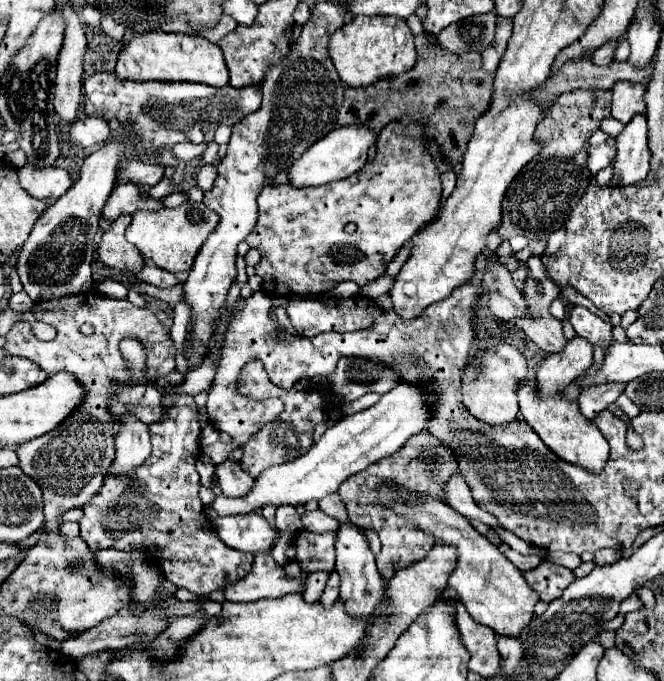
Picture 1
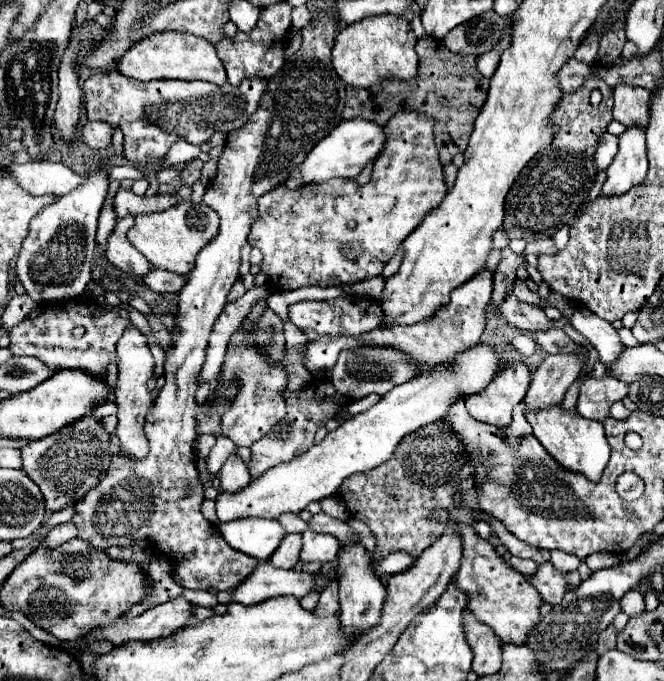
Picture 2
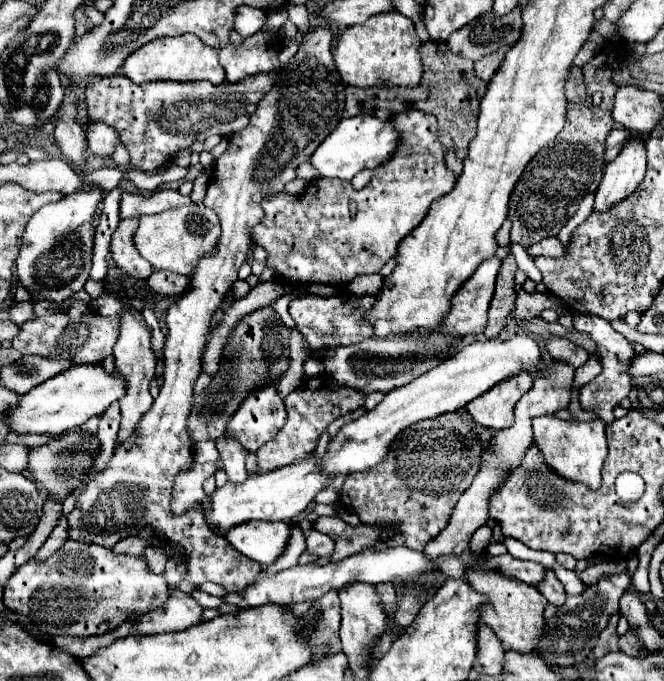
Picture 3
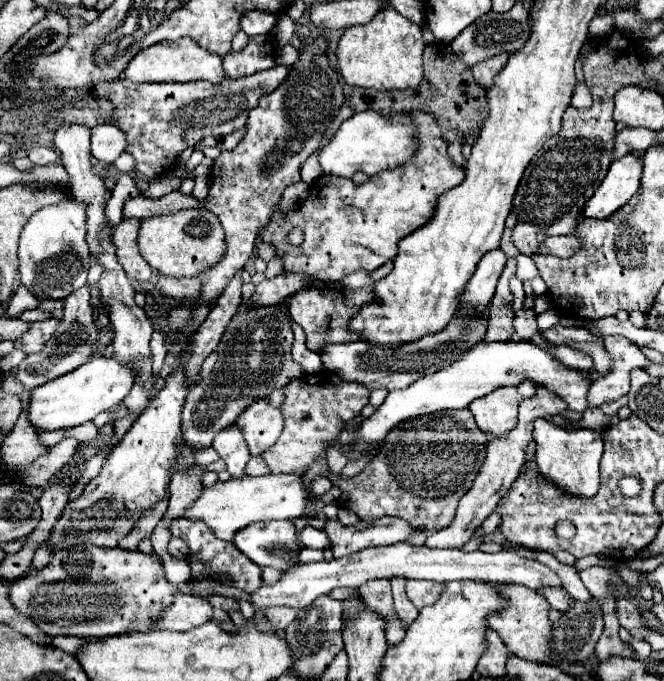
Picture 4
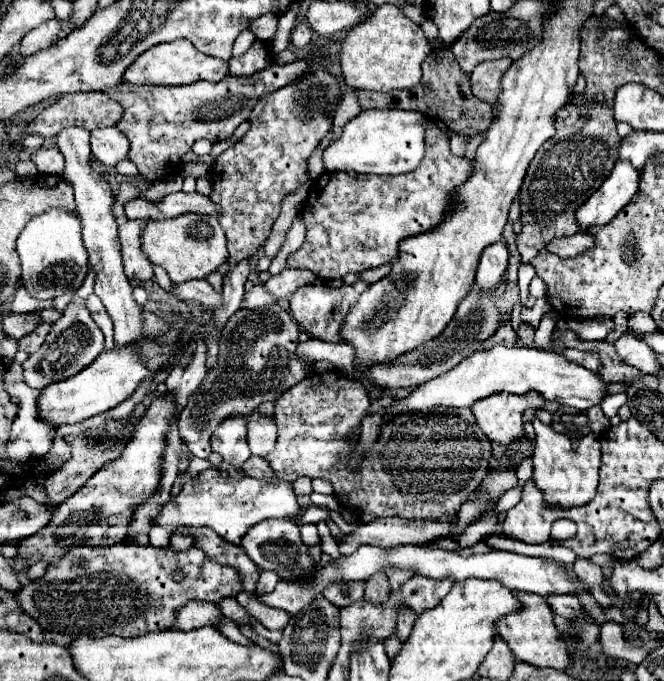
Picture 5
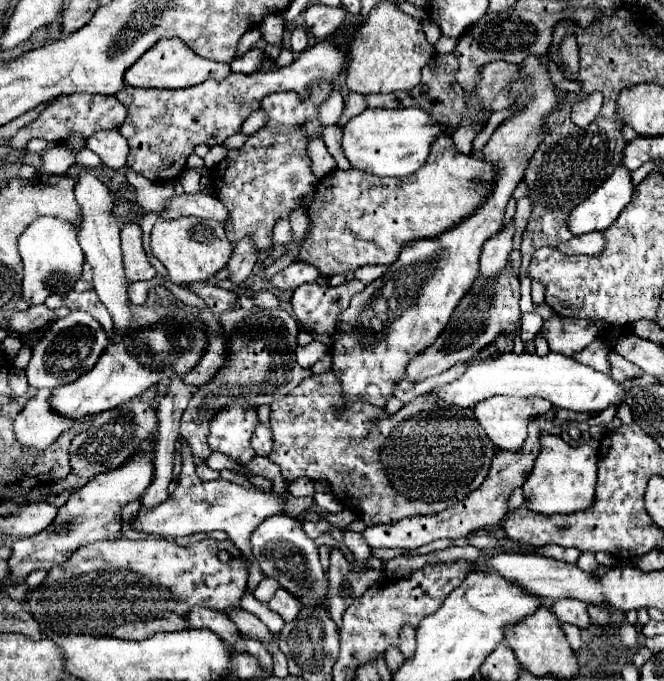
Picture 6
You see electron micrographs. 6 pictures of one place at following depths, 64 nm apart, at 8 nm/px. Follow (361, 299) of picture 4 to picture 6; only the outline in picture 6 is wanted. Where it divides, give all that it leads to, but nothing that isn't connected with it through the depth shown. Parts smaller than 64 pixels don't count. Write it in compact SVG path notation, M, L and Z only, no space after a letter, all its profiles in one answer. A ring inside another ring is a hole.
M356 278L340 286L320 286L316 282L302 284L292 296L294 316L304 330L312 334L332 334L336 328L336 316L348 308L350 298L362 288L364 284Z

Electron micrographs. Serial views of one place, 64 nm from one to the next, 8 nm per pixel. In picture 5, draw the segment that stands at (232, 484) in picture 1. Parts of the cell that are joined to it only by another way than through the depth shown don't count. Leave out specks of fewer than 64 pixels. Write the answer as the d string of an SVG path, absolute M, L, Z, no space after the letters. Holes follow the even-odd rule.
M232 414L218 424L210 444L212 452L218 452L226 462L240 468L250 458L250 448L246 442L246 414Z

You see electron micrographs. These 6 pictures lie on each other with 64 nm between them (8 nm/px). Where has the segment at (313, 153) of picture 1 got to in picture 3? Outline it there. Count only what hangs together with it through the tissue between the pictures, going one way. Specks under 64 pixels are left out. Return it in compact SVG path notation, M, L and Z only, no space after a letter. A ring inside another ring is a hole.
M358 114L358 116L342 120L334 128L334 132L324 140L324 144L320 144L320 148L316 148L310 162L320 172L322 178L352 180L356 176L356 172L360 172L364 168L374 170L374 168L382 166L384 162L388 162L396 154L398 144L400 144L400 134L394 128L392 120L384 122L376 116Z

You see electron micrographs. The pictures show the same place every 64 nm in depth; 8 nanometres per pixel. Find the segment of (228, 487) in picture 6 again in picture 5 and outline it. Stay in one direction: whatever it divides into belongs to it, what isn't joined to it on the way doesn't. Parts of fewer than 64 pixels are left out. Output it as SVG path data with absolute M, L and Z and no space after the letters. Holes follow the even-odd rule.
M246 476L238 482L228 482L218 478L218 480L200 482L198 488L188 488L188 486L190 484L186 484L184 492L182 484L180 492L164 504L164 508L156 518L152 518L152 524L162 526L172 534L184 526L208 526L226 542L240 546L240 540L254 524L266 518L292 518L300 510L292 484L282 482L278 478L264 480L264 478Z

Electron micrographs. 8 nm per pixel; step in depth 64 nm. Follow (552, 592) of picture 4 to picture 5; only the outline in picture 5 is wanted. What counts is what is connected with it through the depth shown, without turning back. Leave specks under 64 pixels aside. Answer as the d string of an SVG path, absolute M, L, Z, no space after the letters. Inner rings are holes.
M548 596L546 602L554 610L554 614L566 620L576 620L576 616L582 612L582 604L576 596Z

